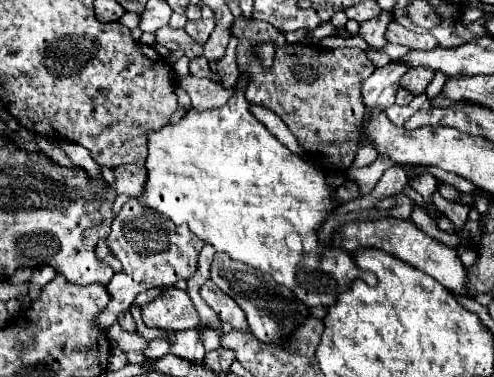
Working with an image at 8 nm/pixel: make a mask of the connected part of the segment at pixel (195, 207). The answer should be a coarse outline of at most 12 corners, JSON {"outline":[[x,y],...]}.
{"outline":[[239,94],[147,132],[137,200],[309,308],[361,274],[321,246],[319,168]]}

